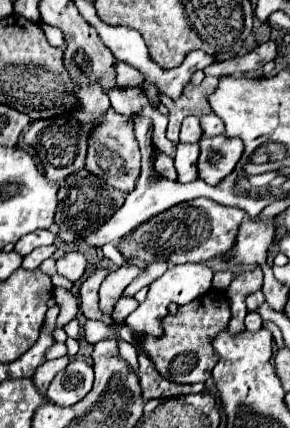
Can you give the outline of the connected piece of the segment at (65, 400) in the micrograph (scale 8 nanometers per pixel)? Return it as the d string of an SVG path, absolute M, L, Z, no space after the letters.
M71 360L49 384L47 398L57 406L73 406L83 400L93 386L93 368L83 360Z

